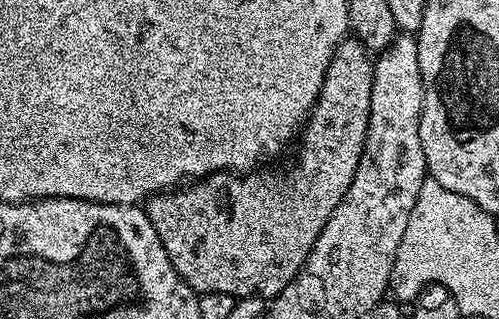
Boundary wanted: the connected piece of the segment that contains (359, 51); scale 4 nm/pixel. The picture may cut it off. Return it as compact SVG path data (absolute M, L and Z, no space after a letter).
M346 37L337 46L337 52L333 55L333 60L329 62L329 68L325 74L325 80L321 86L321 92L317 98L317 103L309 117L305 121L305 126L299 132L299 142L297 147L297 164L285 171L261 171L265 169L254 169L248 173L218 173L206 175L204 179L190 182L188 185L178 186L164 193L149 196L144 204L144 211L149 215L151 225L155 225L155 233L159 233L159 241L163 241L163 249L167 249L167 257L171 257L171 265L179 278L191 288L192 291L201 295L207 293L227 293L234 297L260 297L265 301L272 301L277 298L283 289L287 289L290 281L297 278L298 273L303 270L307 257L315 245L315 241L320 237L322 229L327 225L331 213L335 213L335 205L343 201L347 189L351 189L351 181L355 181L355 173L359 169L359 161L363 157L365 148L365 138L369 128L369 114L371 113L371 85L373 84L374 60L370 52L365 50L362 43L355 37Z

